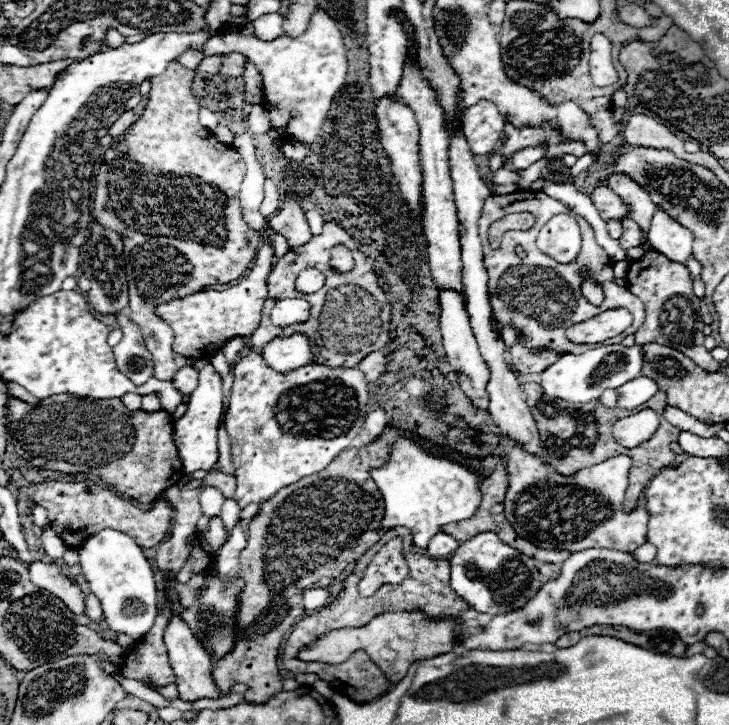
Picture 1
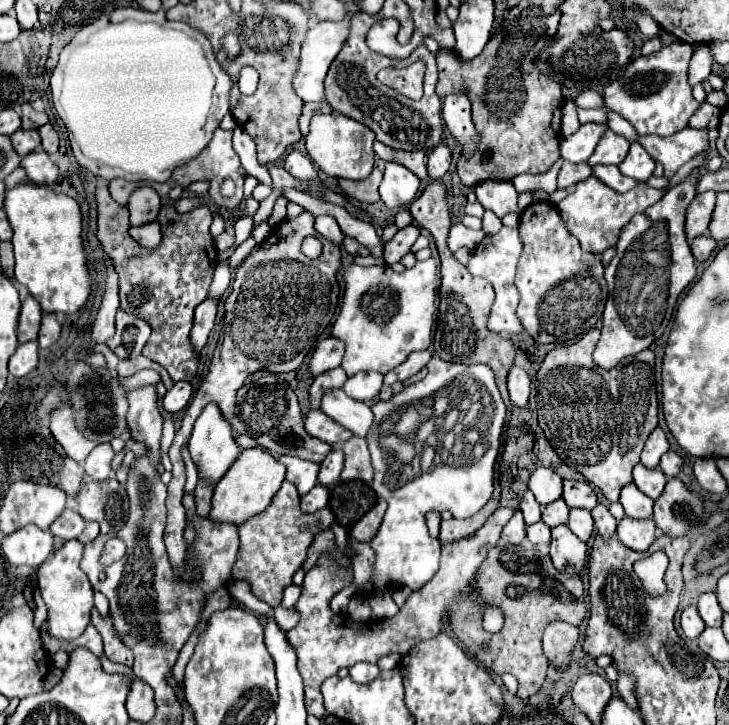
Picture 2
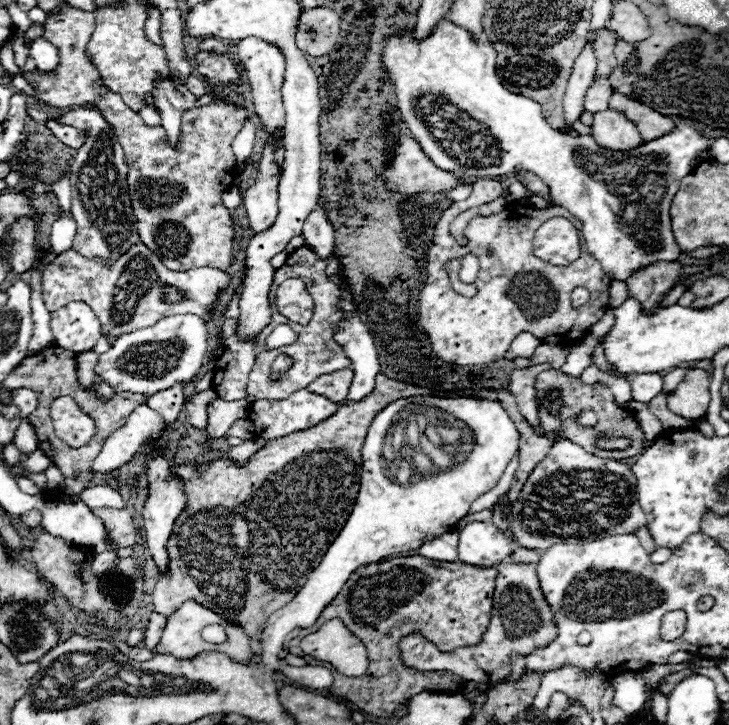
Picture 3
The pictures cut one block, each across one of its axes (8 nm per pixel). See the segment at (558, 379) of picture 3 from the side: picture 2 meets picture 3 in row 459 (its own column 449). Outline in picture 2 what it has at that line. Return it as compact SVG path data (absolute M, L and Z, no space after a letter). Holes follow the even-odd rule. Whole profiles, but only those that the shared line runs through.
M494 546L490 548L486 560L470 584L470 590L476 590L476 594L490 594L490 602L496 604L504 614L504 628L498 634L486 632L482 628L482 616L474 614L474 604L470 600L460 602L458 606L450 606L450 628L460 638L466 652L482 662L490 672L510 672L516 676L516 696L520 700L528 700L540 690L550 666L542 650L542 634L546 626L556 620L580 624L586 618L582 580L576 574L558 572L550 556L542 556L536 548ZM482 644L488 644L486 652L480 648Z

